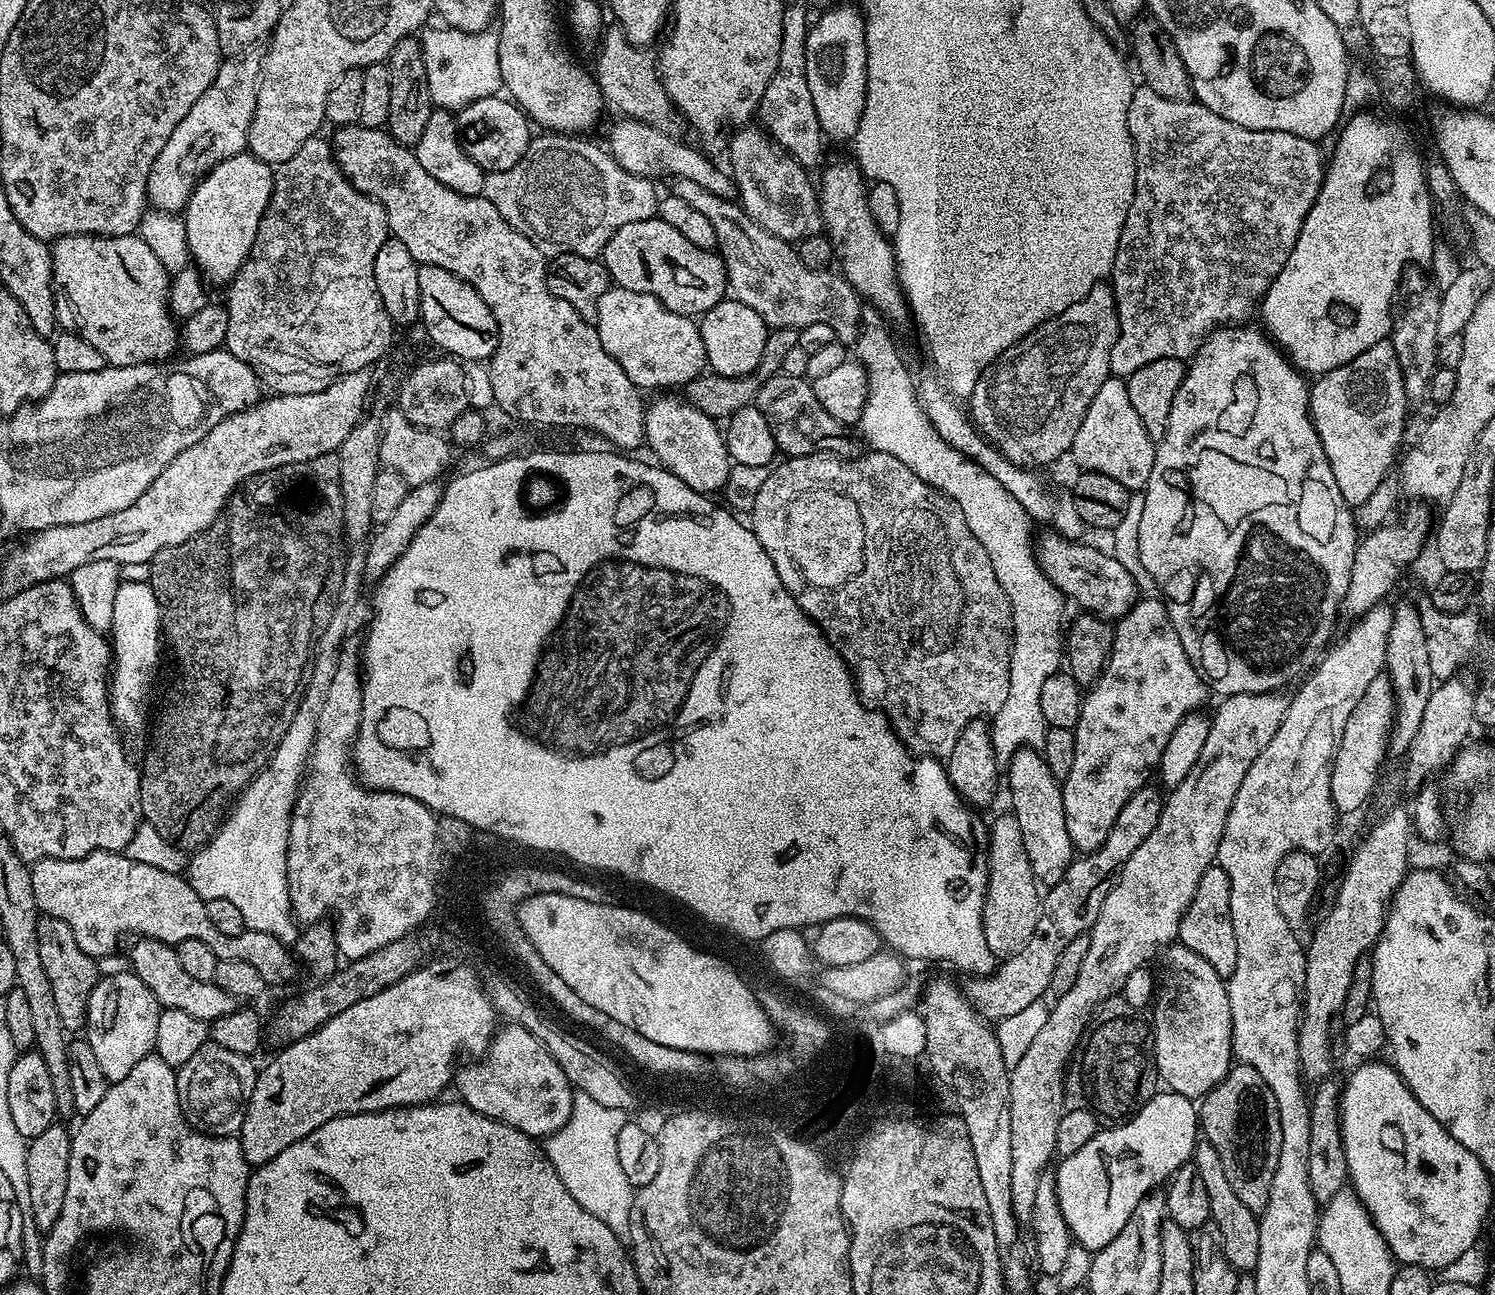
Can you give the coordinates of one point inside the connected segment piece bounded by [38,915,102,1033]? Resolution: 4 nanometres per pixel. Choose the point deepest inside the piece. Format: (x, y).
(73, 974)

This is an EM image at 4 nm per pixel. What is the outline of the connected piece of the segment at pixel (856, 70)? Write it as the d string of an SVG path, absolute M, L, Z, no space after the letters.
M840 4L829 6L819 13L820 17L815 17L814 23L808 29L808 37L806 38L806 82L810 82L810 95L814 98L814 110L818 114L818 122L820 129L824 131L825 137L829 141L832 140L848 140L851 141L858 130L858 122L864 116L864 107L866 106L866 26L864 25L864 17L861 9L856 8L852 4Z

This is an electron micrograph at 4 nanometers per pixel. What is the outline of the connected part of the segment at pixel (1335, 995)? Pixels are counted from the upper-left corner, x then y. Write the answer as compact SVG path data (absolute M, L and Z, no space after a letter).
M1392 808L1384 812L1368 828L1368 833L1356 844L1356 849L1348 856L1348 865L1340 876L1340 885L1336 888L1336 897L1328 908L1328 913L1320 920L1320 925L1312 932L1312 941L1307 941L1306 978L1304 979L1304 999L1300 1014L1298 1030L1298 1062L1300 1075L1308 1082L1319 1082L1329 1079L1332 1073L1332 1027L1341 1019L1346 1002L1346 994L1350 990L1350 982L1354 978L1354 970L1358 958L1368 956L1376 939L1382 934L1384 920L1388 917L1388 905L1392 903L1392 895L1410 870L1408 864L1408 828L1410 832L1410 812L1405 808Z

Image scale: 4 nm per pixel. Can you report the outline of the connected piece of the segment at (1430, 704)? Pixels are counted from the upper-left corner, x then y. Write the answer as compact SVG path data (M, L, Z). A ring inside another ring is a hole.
M1460 679L1439 681L1426 702L1422 722L1418 725L1418 734L1414 734L1414 742L1410 742L1406 753L1408 769L1404 772L1404 784L1412 788L1411 790L1419 789L1427 781L1424 780L1427 776L1434 775L1440 767L1443 769L1457 751L1465 747L1467 740L1464 739L1476 720L1476 693L1473 685Z

